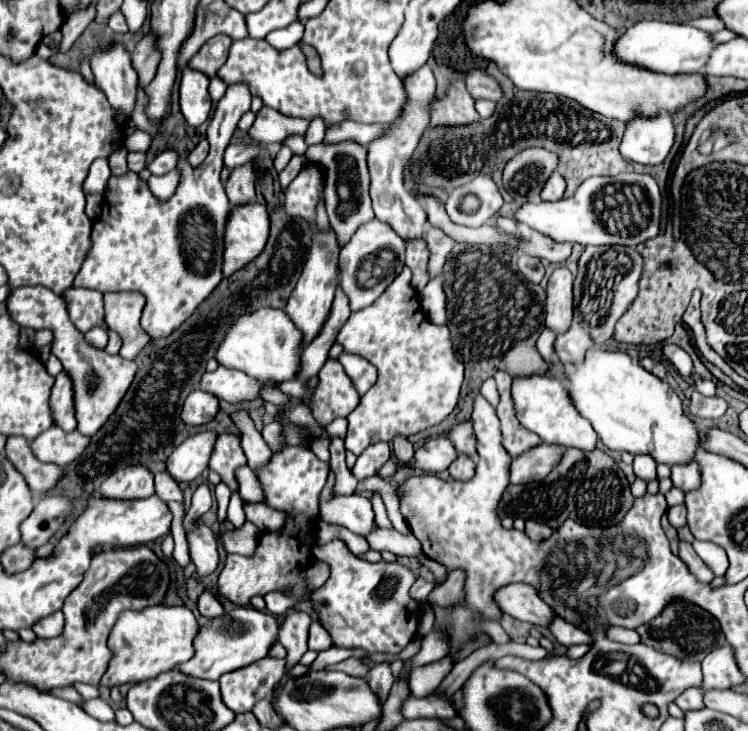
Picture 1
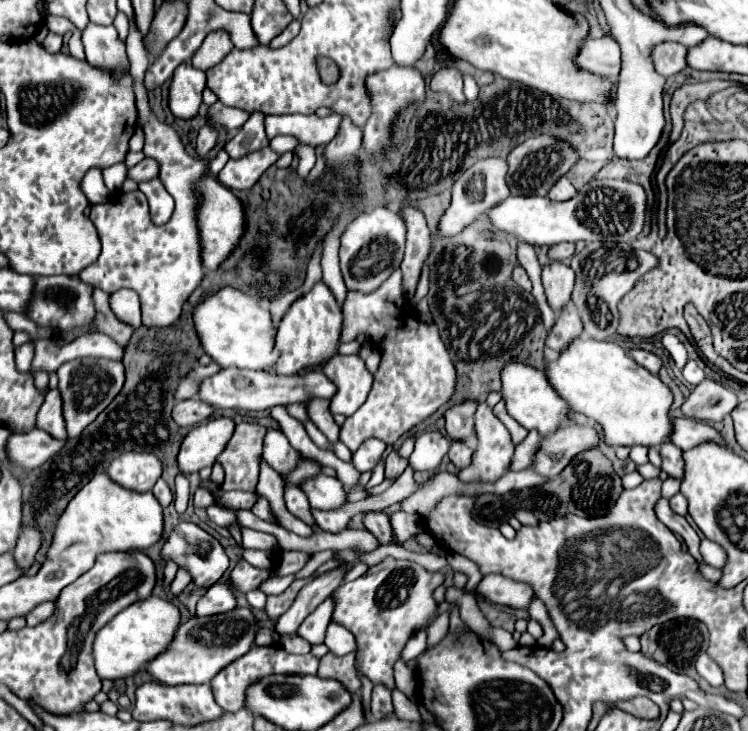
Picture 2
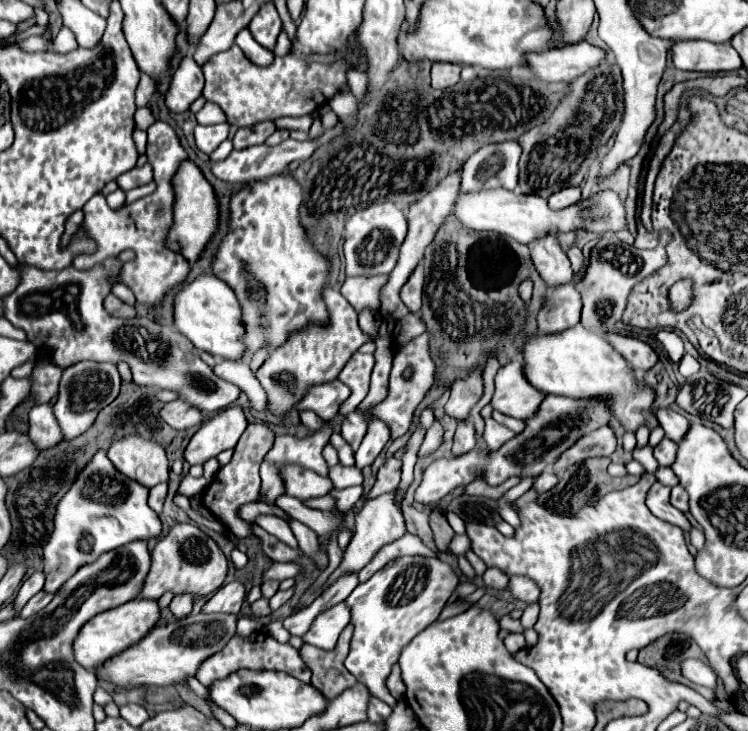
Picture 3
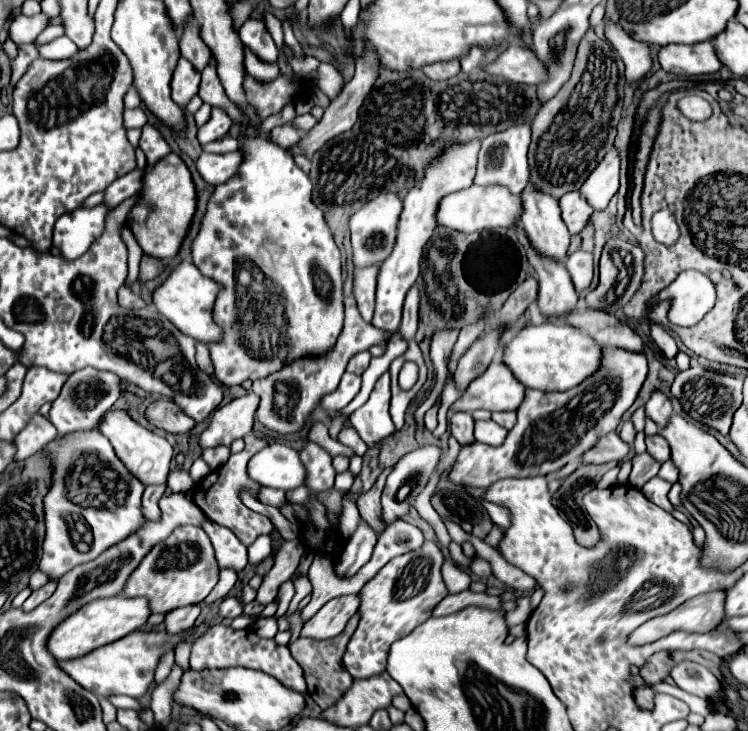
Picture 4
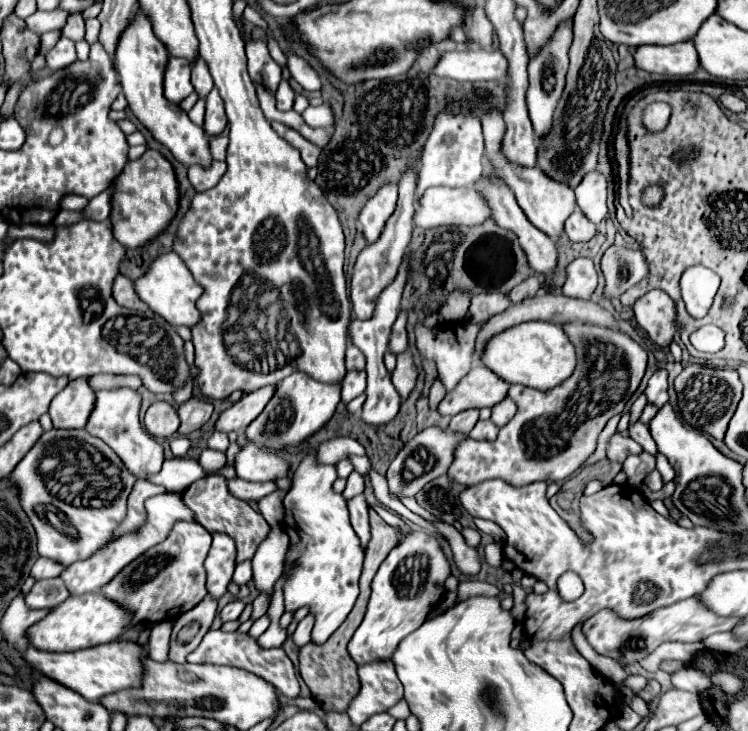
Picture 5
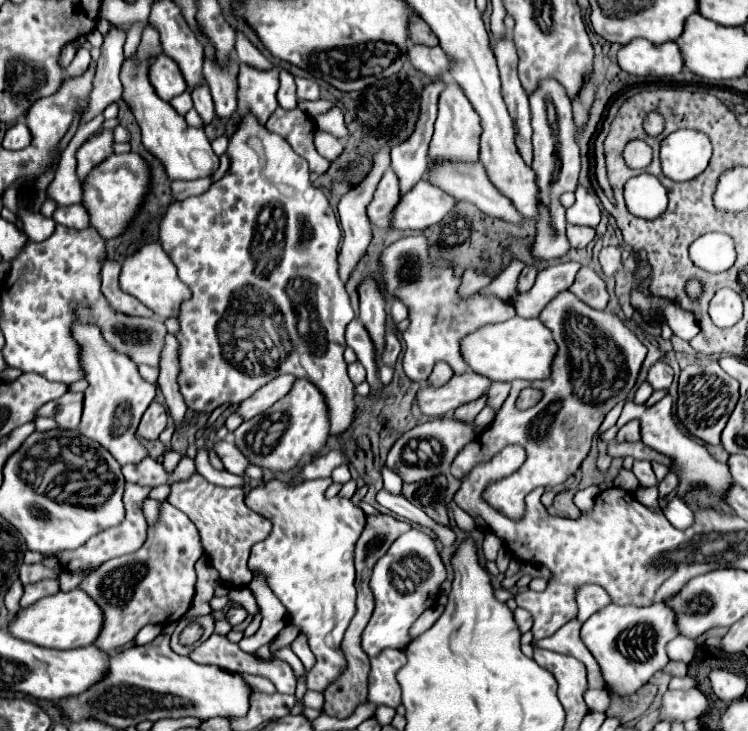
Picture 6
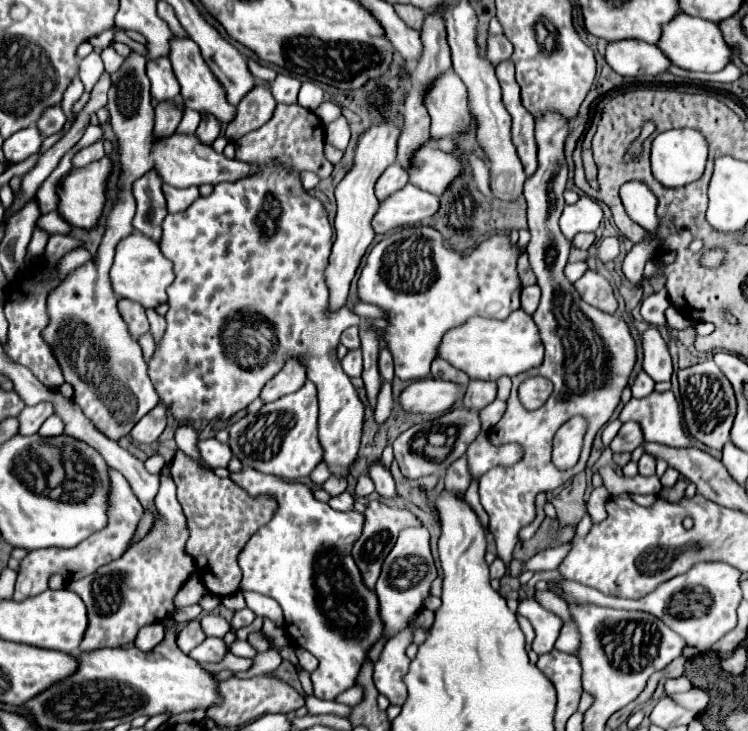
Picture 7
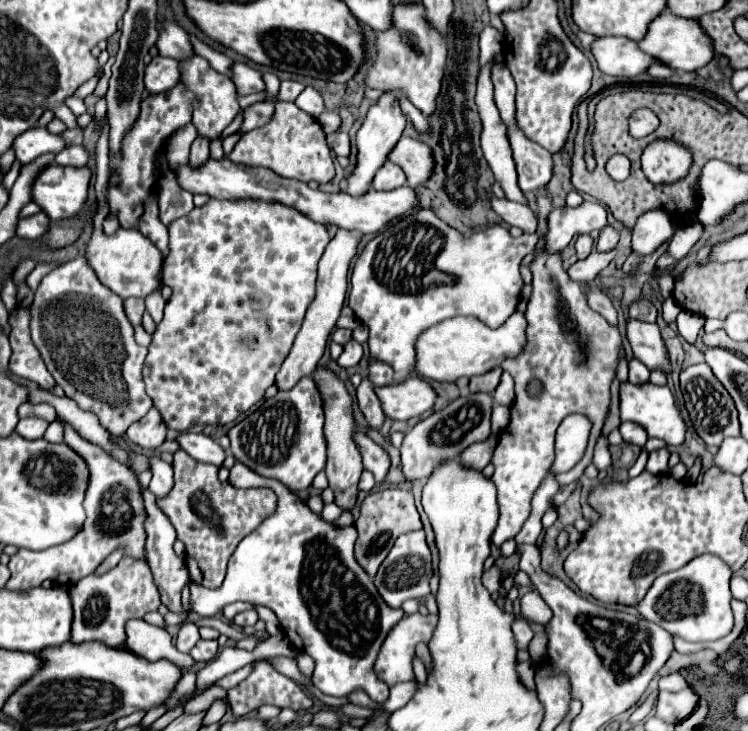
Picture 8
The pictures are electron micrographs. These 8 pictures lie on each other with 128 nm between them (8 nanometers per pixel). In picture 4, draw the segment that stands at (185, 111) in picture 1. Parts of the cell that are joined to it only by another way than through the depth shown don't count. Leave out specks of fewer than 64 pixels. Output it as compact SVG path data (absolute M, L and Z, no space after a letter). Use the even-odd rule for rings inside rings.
M180 58L170 84L172 100L184 108L190 102L190 98L196 96L198 84L200 84L200 72L196 72L196 68L192 68L192 64L186 58Z

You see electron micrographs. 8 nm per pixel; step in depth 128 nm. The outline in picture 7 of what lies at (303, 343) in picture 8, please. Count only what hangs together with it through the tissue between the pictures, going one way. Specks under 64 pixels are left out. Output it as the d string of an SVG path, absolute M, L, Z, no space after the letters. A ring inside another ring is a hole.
M376 124L370 126L358 140L356 154L354 154L354 164L346 172L346 176L340 180L336 186L336 200L338 200L338 212L334 218L334 228L336 228L336 240L332 246L332 254L328 258L328 268L326 268L326 286L330 292L328 308L334 312L346 304L350 282L356 274L356 268L366 254L366 248L374 240L374 232L370 226L370 220L378 208L378 198L374 196L374 184L380 178L380 174L396 162L396 146L398 146L398 136L400 128L396 124ZM288 358L284 368L264 386L260 396L264 398L264 402L272 402L280 396L296 392L298 388L304 386L304 382L306 382L306 366L296 358Z

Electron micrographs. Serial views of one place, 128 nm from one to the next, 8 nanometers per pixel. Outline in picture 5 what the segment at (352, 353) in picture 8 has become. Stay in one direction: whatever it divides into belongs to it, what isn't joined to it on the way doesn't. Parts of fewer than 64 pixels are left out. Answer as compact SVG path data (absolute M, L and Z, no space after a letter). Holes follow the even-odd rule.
M348 372L344 378L344 388L342 388L342 402L350 402L356 396L360 396L366 390L366 376L364 372Z

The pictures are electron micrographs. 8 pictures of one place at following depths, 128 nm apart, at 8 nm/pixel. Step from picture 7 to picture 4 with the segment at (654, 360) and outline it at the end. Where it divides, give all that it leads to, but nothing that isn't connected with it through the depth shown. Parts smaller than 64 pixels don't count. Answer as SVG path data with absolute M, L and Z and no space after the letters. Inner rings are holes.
M660 390L652 392L650 400L646 402L646 416L652 418L662 428L664 424L668 424L668 416L670 414L672 414L672 404L666 398L666 394L660 392Z

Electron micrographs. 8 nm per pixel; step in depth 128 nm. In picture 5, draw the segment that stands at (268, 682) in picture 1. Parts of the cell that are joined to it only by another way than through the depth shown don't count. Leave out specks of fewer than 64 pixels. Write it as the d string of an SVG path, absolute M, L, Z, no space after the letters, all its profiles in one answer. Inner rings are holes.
M210 630L204 636L204 640L200 642L200 646L194 652L188 654L188 662L192 662L192 664L220 664L220 666L242 668L242 670L248 670L248 672L264 678L278 692L282 692L288 698L296 698L300 694L300 684L298 684L298 678L296 678L296 670L294 670L290 658L286 656L286 652L282 648L264 650L248 634L240 634L240 632L226 634L222 630Z

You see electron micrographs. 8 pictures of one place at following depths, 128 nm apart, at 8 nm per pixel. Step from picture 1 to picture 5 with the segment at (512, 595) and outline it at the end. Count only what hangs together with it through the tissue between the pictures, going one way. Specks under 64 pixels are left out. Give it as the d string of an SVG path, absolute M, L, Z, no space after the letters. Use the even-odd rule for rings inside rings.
M432 522L432 526L434 526L434 528L444 536L444 540L450 544L450 550L452 550L452 554L454 554L456 566L458 566L464 574L476 574L476 572L480 570L480 558L478 558L476 550L470 548L470 546L464 542L462 534L460 534L454 526L450 526L450 524L446 524L446 522Z

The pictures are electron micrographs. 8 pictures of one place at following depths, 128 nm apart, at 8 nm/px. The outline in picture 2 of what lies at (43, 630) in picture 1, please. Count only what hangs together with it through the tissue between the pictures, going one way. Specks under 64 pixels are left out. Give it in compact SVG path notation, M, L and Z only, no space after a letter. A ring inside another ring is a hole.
M42 602L26 614L28 626L36 626L40 620L46 620L54 612L54 602Z

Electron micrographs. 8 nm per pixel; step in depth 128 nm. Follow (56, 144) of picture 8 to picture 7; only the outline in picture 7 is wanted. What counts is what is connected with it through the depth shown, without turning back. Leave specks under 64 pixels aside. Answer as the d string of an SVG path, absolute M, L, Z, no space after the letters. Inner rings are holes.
M36 126L32 128L24 128L16 134L12 134L6 142L4 142L4 156L6 160L10 160L12 164L18 164L26 158L30 158L32 154L38 154L40 152L40 146L42 146L42 134Z

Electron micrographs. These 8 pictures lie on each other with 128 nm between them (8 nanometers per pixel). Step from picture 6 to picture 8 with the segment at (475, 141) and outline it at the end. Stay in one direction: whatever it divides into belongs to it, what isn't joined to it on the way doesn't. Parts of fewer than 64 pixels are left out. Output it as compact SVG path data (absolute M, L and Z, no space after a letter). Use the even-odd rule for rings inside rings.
M392 2L392 26L384 32L374 32L374 44L376 56L366 72L366 86L376 90L400 88L418 110L432 114L446 66L446 42L444 36L428 24L424 16L424 4Z

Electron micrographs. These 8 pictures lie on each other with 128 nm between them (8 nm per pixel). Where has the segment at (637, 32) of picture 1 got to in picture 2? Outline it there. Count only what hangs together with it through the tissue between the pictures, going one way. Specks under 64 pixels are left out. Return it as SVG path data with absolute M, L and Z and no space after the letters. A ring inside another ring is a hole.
M596 38L596 40L584 40L578 54L574 56L574 64L580 70L614 78L620 72L620 46L610 38ZM664 42L664 44L658 44L654 50L652 50L652 58L654 58L654 64L656 64L656 70L662 74L662 76L674 76L678 72L682 72L688 64L684 62L684 54L688 52L688 48L684 48L682 44L672 44L672 42Z

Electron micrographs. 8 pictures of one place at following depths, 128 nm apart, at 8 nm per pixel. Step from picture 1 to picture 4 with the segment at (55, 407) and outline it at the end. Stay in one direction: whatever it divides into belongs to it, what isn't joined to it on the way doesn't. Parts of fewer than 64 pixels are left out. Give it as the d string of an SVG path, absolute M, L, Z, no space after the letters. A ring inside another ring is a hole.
M36 414L28 426L14 438L14 446L16 446L16 454L14 454L14 460L20 462L20 460L26 460L30 458L32 454L36 454L40 448L44 448L44 444L48 444L48 440L54 440L56 438L56 428L54 424Z

